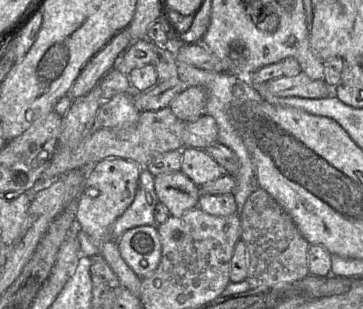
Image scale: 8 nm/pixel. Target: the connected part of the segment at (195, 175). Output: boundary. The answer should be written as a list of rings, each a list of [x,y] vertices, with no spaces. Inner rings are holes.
[[[184,147],[182,157],[181,171],[198,187],[224,174],[222,167],[204,149]]]

